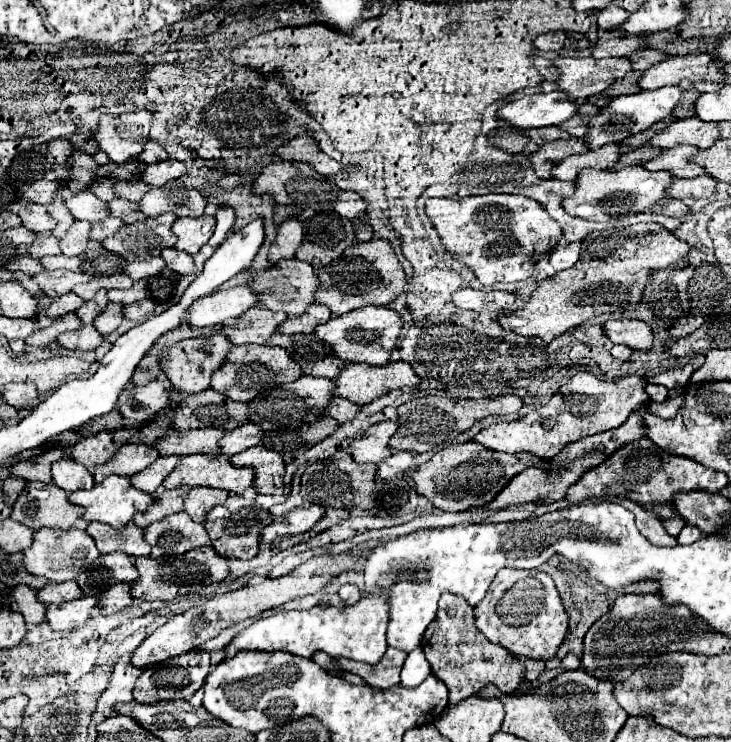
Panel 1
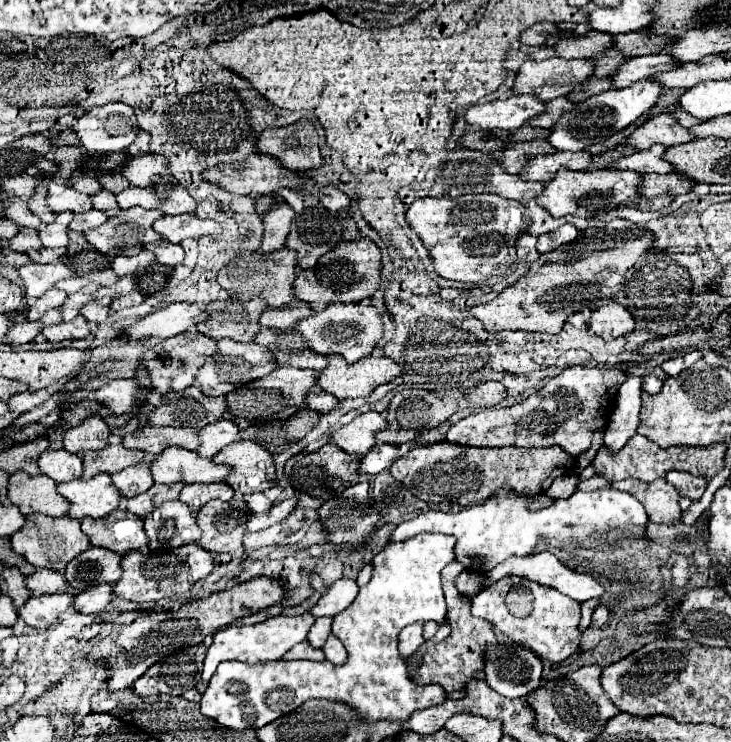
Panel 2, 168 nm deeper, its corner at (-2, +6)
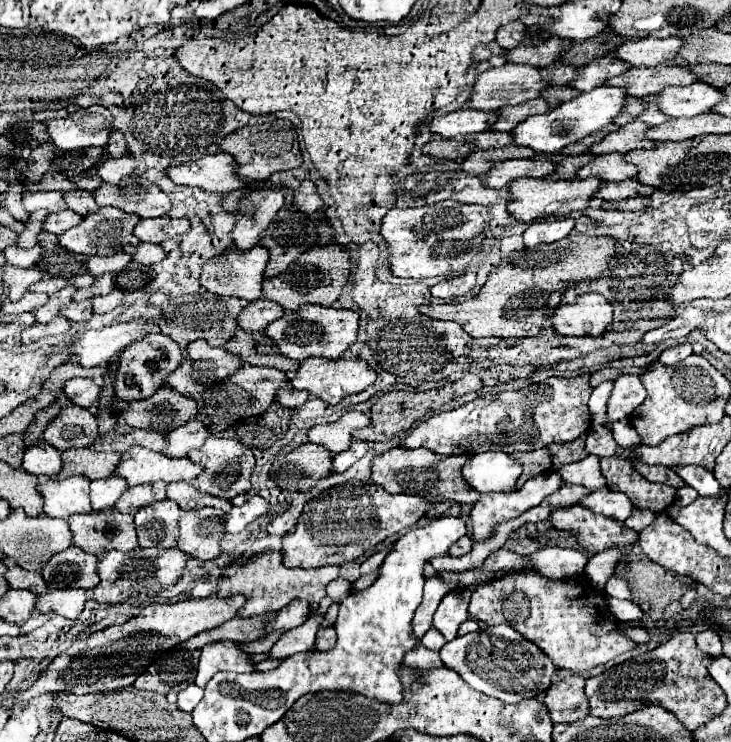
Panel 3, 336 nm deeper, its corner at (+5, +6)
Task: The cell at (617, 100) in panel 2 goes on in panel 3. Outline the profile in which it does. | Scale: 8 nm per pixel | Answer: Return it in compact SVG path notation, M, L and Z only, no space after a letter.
M598 86L590 92L584 92L584 94L578 94L576 98L568 100L568 102L562 102L560 106L548 110L546 114L542 116L530 116L526 118L524 122L520 122L514 132L512 132L512 140L516 146L528 146L532 148L534 152L540 152L540 154L554 154L558 152L560 148L600 130L602 126L610 124L622 110L626 102L626 94L624 90L620 88L610 88L610 86Z

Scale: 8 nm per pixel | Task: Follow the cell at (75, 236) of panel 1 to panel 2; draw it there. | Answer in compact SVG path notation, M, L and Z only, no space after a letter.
M61 212L53 224L39 228L39 238L45 248L65 248L69 246L69 224L73 212Z

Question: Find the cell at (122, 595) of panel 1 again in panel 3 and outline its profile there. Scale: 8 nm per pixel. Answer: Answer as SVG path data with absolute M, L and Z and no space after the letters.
M54 590L36 598L36 610L42 614L58 614L64 618L78 618L86 602L86 590Z

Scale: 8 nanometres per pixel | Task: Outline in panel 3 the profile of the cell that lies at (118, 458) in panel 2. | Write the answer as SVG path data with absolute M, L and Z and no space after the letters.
M70 448L62 452L62 470L58 478L68 478L74 474L86 476L88 480L100 480L112 476L116 462L120 460L118 452L96 452L90 448Z

